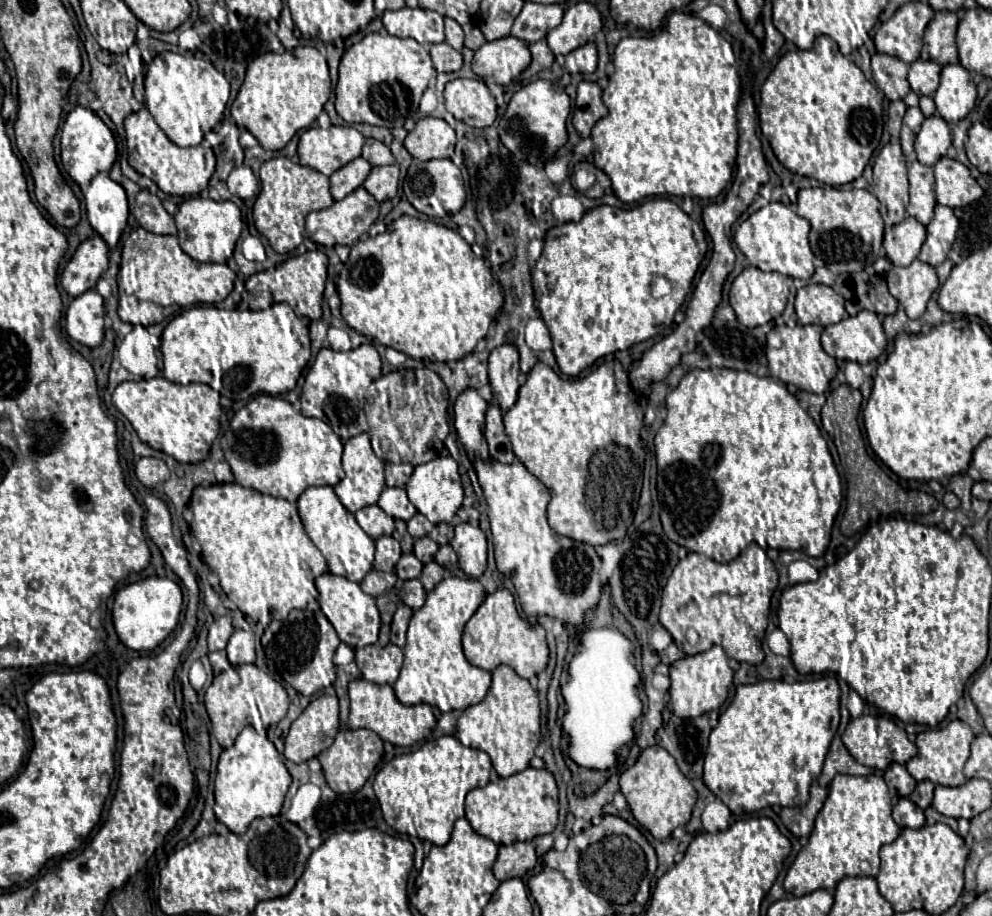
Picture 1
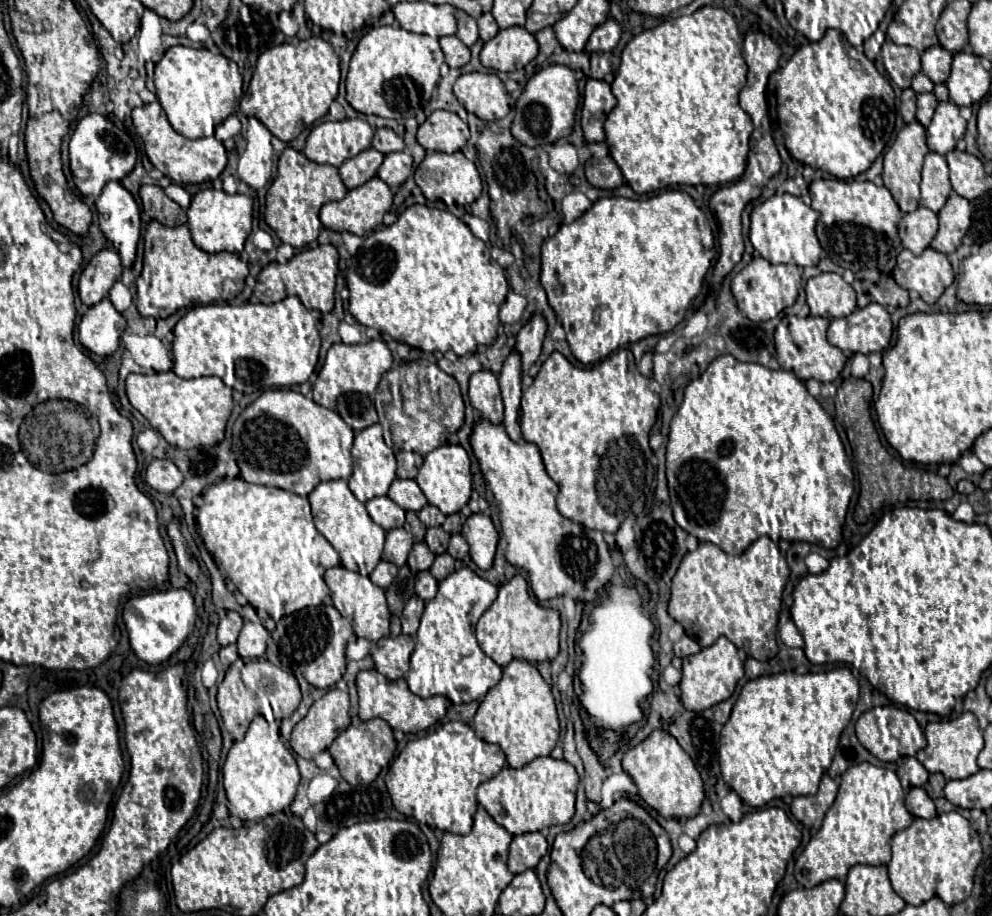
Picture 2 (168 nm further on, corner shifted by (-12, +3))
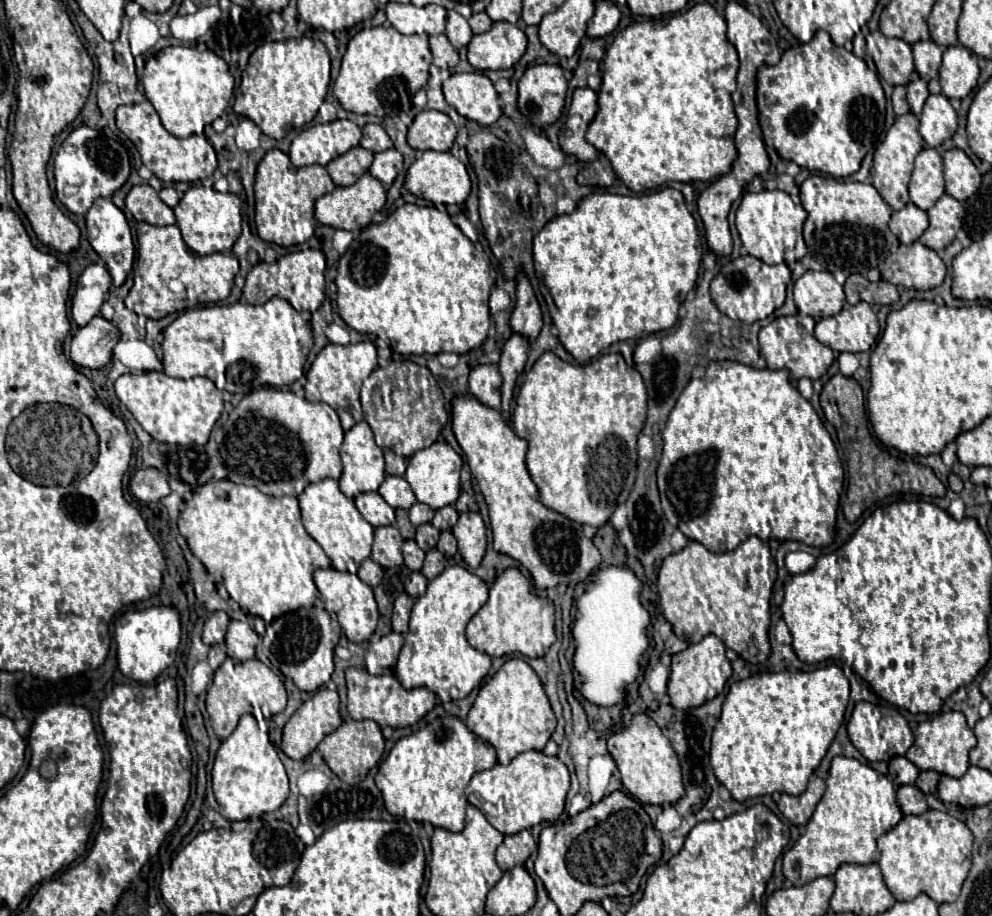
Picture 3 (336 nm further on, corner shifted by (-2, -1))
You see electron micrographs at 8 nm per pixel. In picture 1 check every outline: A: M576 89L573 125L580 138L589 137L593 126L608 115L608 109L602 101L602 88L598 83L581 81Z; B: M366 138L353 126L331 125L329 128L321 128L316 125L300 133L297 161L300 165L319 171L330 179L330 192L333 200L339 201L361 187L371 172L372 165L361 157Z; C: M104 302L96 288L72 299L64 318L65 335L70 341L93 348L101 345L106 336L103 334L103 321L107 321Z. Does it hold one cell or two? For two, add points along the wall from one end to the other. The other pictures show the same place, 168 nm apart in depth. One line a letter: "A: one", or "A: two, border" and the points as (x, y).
A: one
B: two, border (360, 157), (353, 158), (328, 176)
C: one

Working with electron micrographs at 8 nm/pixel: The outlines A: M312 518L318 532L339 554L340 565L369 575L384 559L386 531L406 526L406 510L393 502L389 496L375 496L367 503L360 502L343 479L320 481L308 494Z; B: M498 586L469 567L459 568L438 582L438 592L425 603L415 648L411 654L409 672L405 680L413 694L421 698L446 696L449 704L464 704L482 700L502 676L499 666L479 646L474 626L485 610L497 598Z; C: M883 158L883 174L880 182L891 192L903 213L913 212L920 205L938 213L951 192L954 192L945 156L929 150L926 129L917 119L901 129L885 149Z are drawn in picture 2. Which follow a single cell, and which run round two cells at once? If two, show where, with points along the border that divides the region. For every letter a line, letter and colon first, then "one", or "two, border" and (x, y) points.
A: two, border (366, 503), (365, 507), (368, 515), (386, 530)
B: one
C: two, border (930, 151), (923, 158), (919, 183), (920, 204)

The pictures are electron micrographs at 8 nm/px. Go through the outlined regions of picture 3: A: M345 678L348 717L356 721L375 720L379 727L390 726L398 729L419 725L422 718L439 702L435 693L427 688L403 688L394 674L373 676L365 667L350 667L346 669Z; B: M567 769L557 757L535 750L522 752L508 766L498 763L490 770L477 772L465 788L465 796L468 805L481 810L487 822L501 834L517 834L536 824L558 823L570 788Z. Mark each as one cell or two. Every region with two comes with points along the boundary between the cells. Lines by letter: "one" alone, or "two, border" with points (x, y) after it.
A: one
B: one

